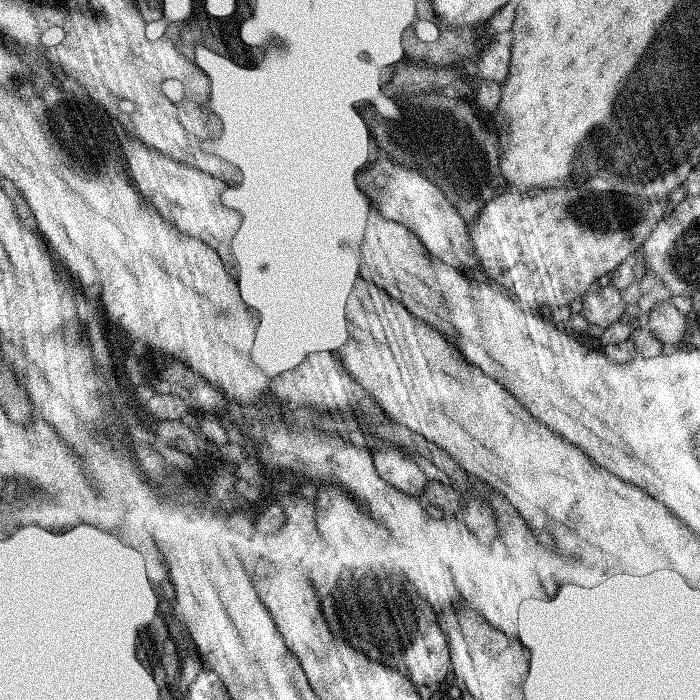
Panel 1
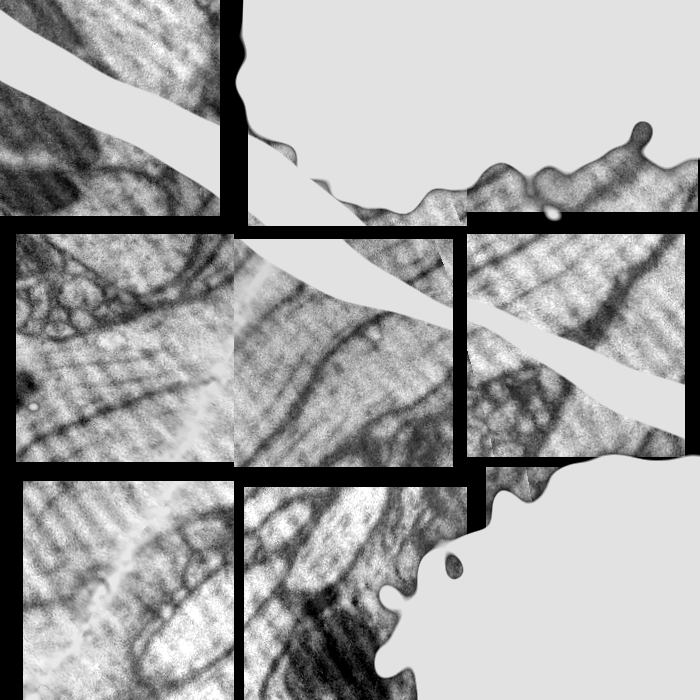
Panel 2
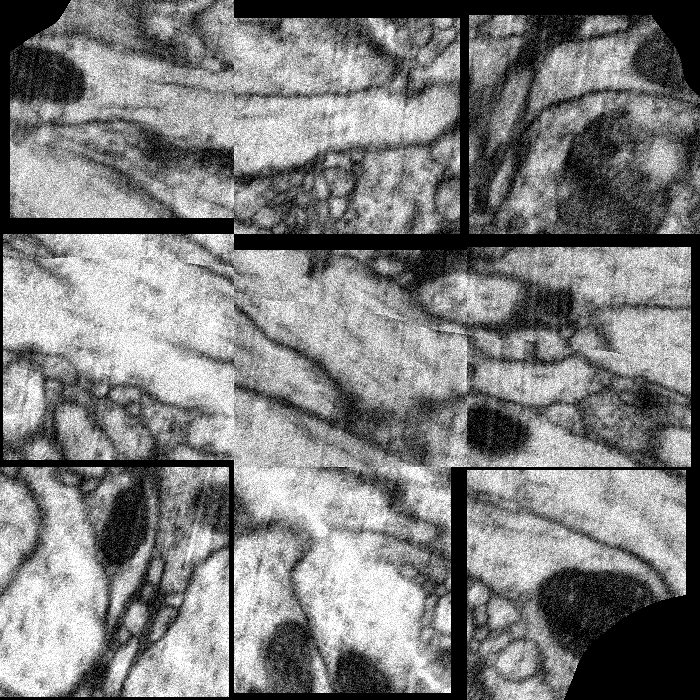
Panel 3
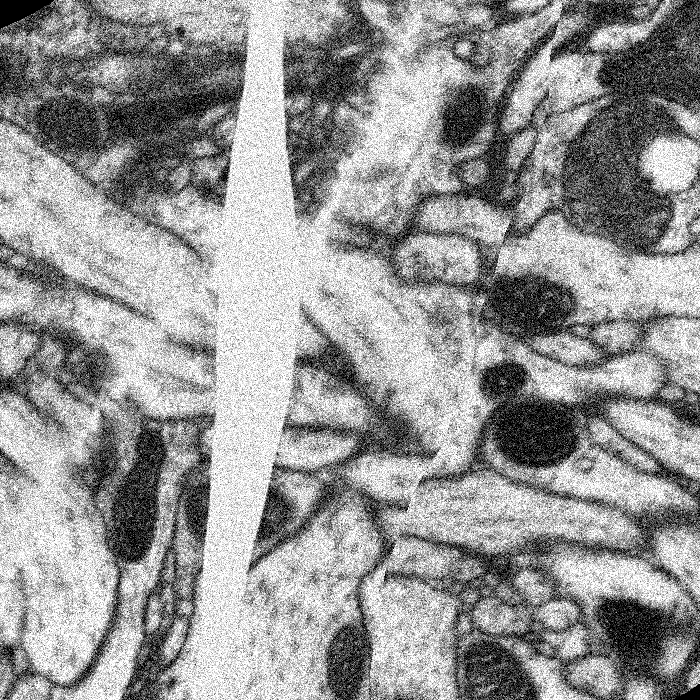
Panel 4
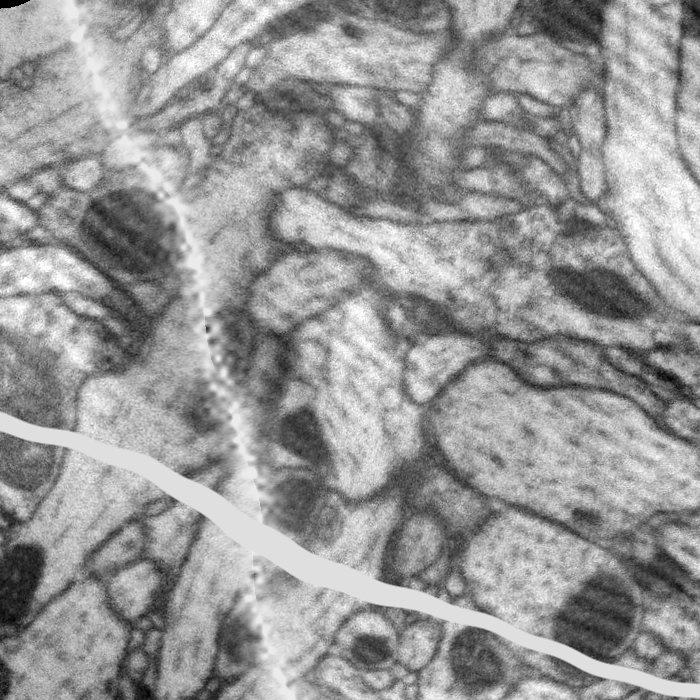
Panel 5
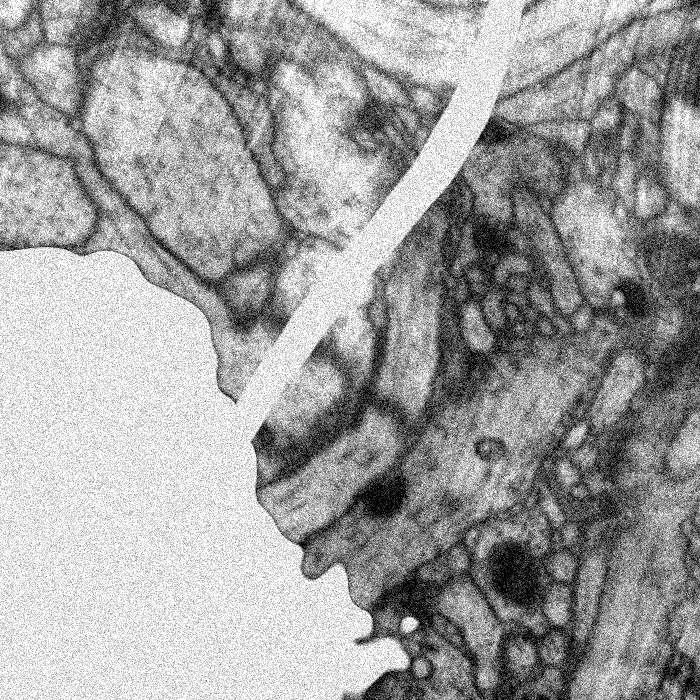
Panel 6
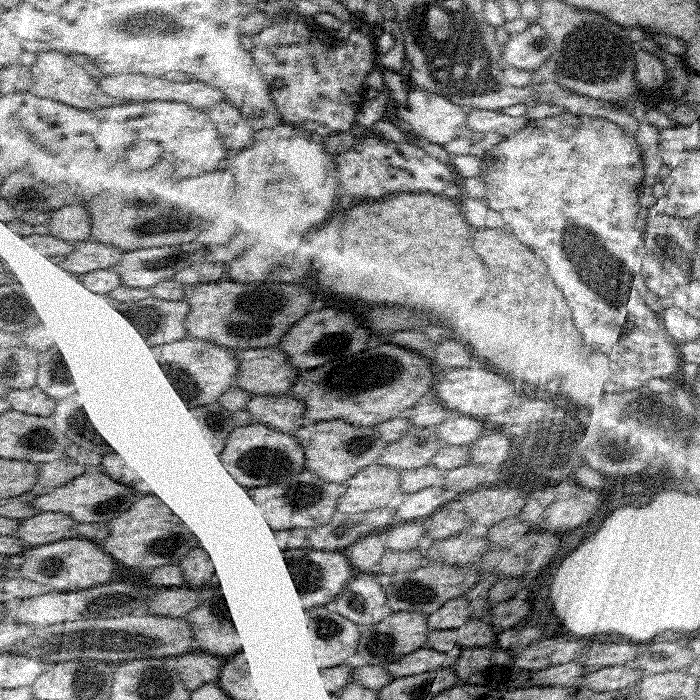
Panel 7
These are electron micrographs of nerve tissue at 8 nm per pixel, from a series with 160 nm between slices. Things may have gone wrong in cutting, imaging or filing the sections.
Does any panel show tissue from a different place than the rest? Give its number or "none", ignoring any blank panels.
7

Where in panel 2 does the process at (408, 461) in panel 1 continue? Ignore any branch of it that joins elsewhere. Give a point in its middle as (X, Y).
(284, 526)

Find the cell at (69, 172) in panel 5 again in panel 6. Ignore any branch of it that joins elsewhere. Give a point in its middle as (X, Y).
(555, 607)

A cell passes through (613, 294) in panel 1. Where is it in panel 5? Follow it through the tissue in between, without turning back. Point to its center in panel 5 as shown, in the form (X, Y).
(417, 642)

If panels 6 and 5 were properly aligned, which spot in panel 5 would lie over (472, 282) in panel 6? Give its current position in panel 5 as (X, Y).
(415, 202)

